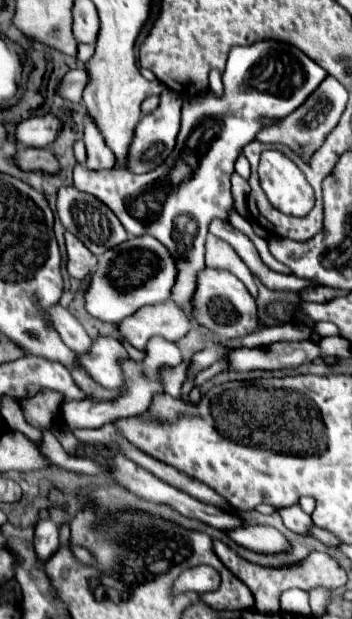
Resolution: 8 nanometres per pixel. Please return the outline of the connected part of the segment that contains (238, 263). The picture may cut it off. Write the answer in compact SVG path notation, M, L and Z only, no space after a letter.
M208 234L208 238L206 238L206 266L232 272L238 280L242 280L242 284L248 288L248 292L252 296L258 296L256 282L254 282L254 276L248 270L248 266L240 260L240 256L236 256L234 248L228 242L224 242L212 234Z

